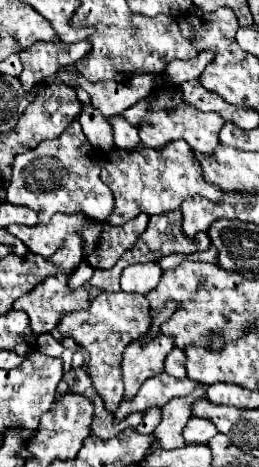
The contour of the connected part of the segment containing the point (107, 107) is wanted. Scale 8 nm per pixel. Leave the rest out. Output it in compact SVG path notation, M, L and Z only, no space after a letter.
M79 76L79 88L83 88L91 96L93 108L97 108L105 118L121 114L123 110L143 100L155 84L157 76L133 76L127 82L89 82L83 80L83 76Z

